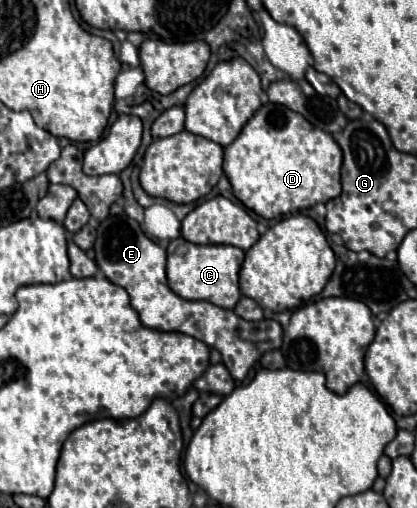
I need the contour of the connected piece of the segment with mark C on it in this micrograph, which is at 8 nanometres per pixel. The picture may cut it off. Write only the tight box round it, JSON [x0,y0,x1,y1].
[166,238,244,308]

